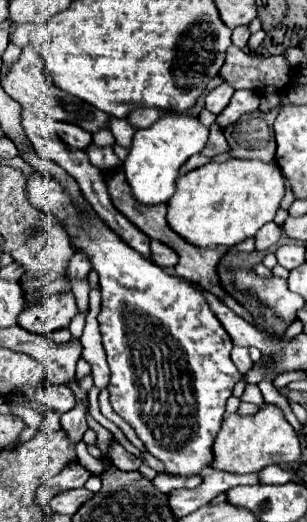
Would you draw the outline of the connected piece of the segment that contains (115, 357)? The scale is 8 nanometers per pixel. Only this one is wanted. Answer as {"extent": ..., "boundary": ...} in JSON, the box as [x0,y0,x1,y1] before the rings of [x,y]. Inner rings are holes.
{"extent":[26,174,242,474],"boundary":[[[26,174],[26,198],[34,208],[50,214],[70,236],[70,246],[88,256],[92,270],[100,276],[102,310],[98,314],[102,344],[110,366],[110,404],[146,444],[148,452],[164,462],[168,474],[198,474],[212,462],[212,444],[220,430],[226,400],[234,384],[242,378],[230,360],[232,340],[220,320],[210,310],[200,288],[180,276],[170,276],[164,268],[148,262],[142,254],[130,248],[104,220],[96,214],[82,212],[68,190],[50,174]]]}

